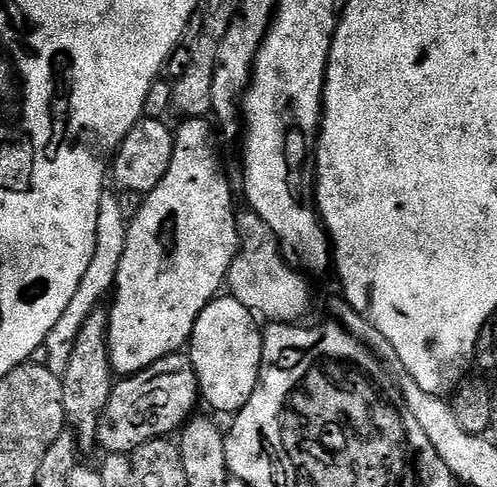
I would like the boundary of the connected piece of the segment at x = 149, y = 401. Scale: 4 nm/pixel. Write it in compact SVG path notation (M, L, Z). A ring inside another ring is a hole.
M185 353L168 355L135 375L118 378L99 421L100 450L110 455L129 455L147 441L172 436L194 414L196 403L199 403L197 374Z

